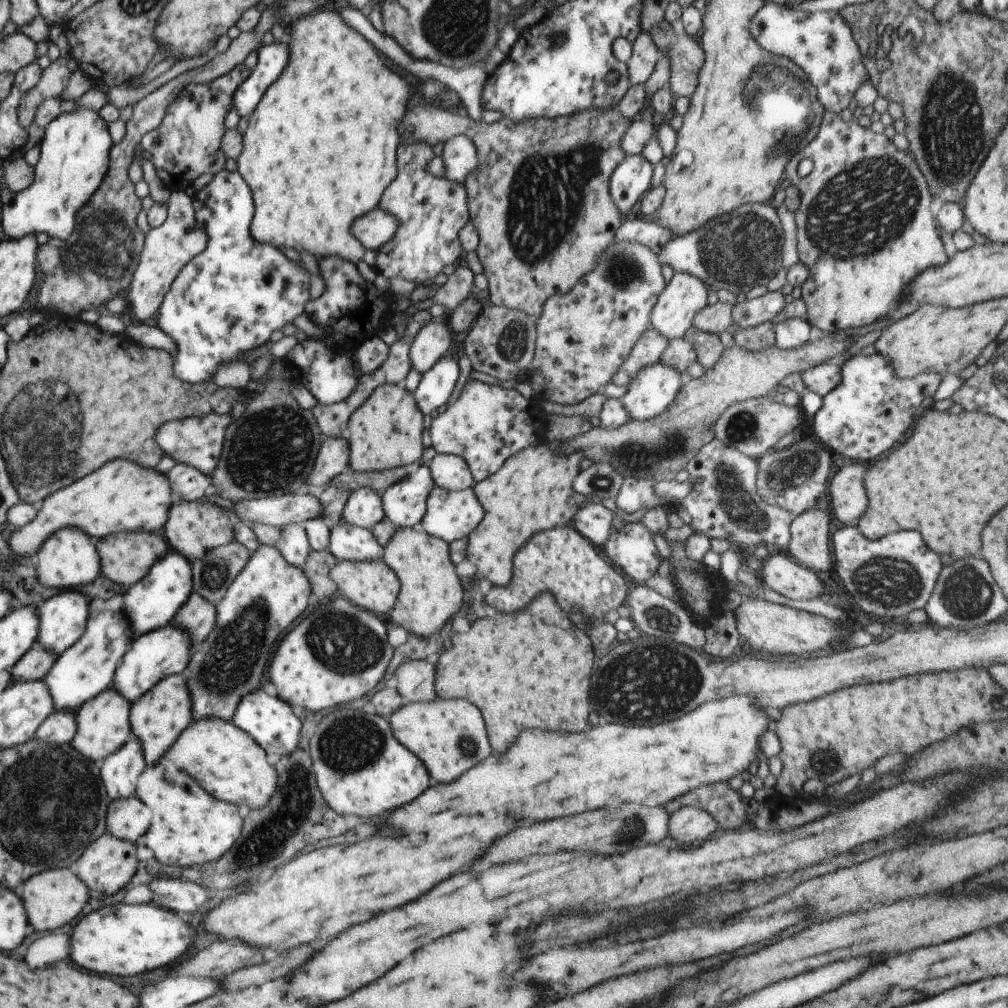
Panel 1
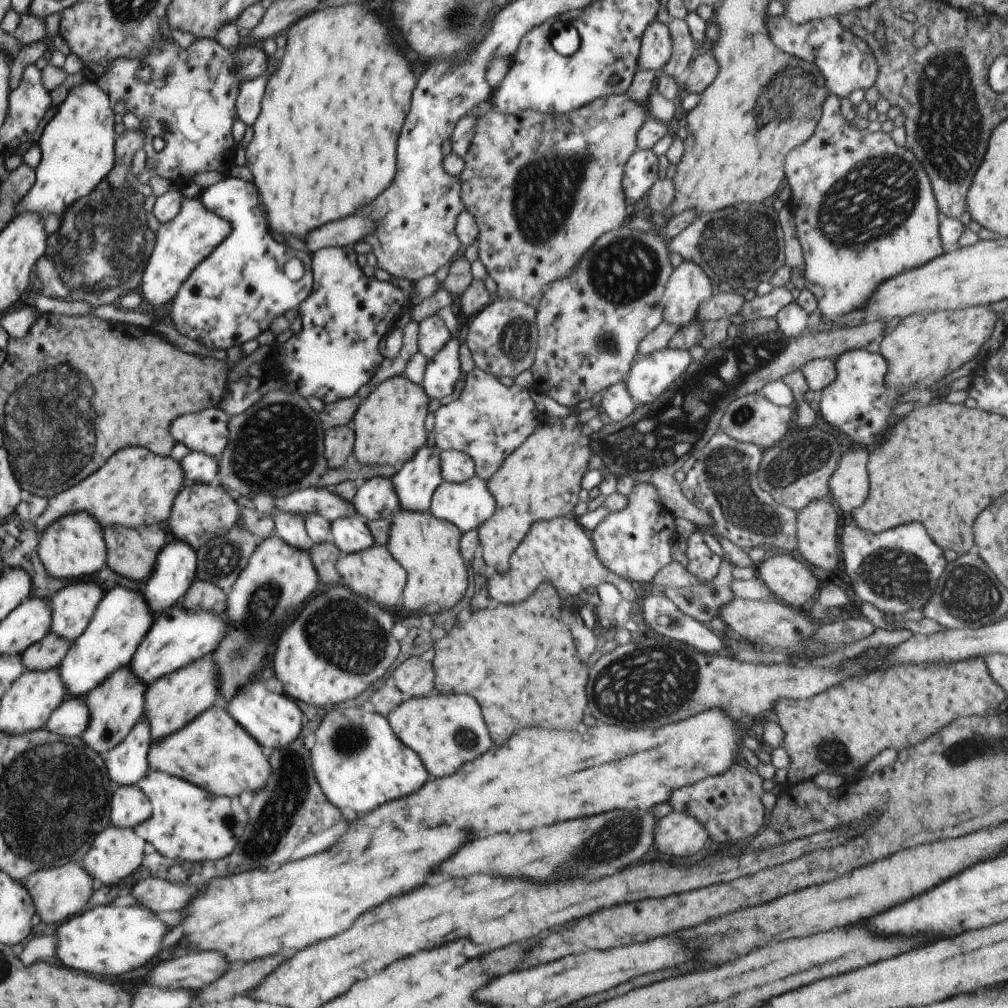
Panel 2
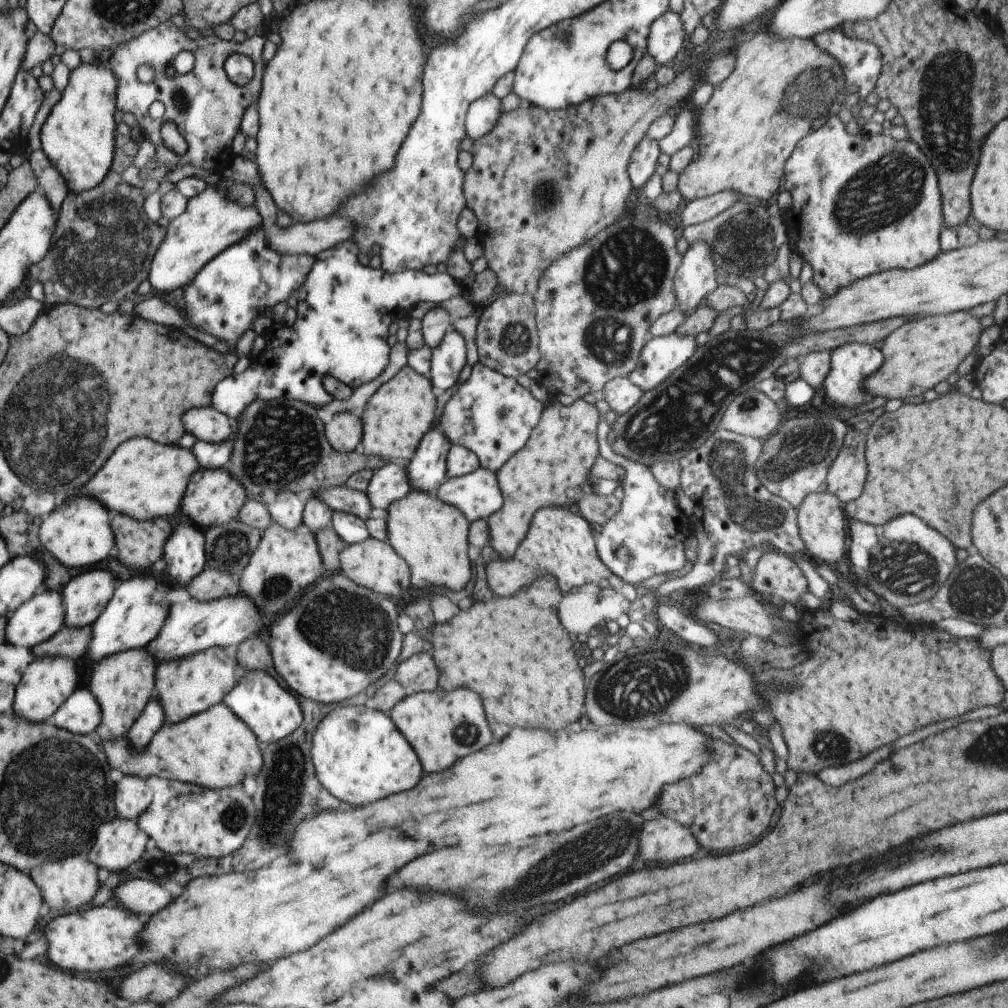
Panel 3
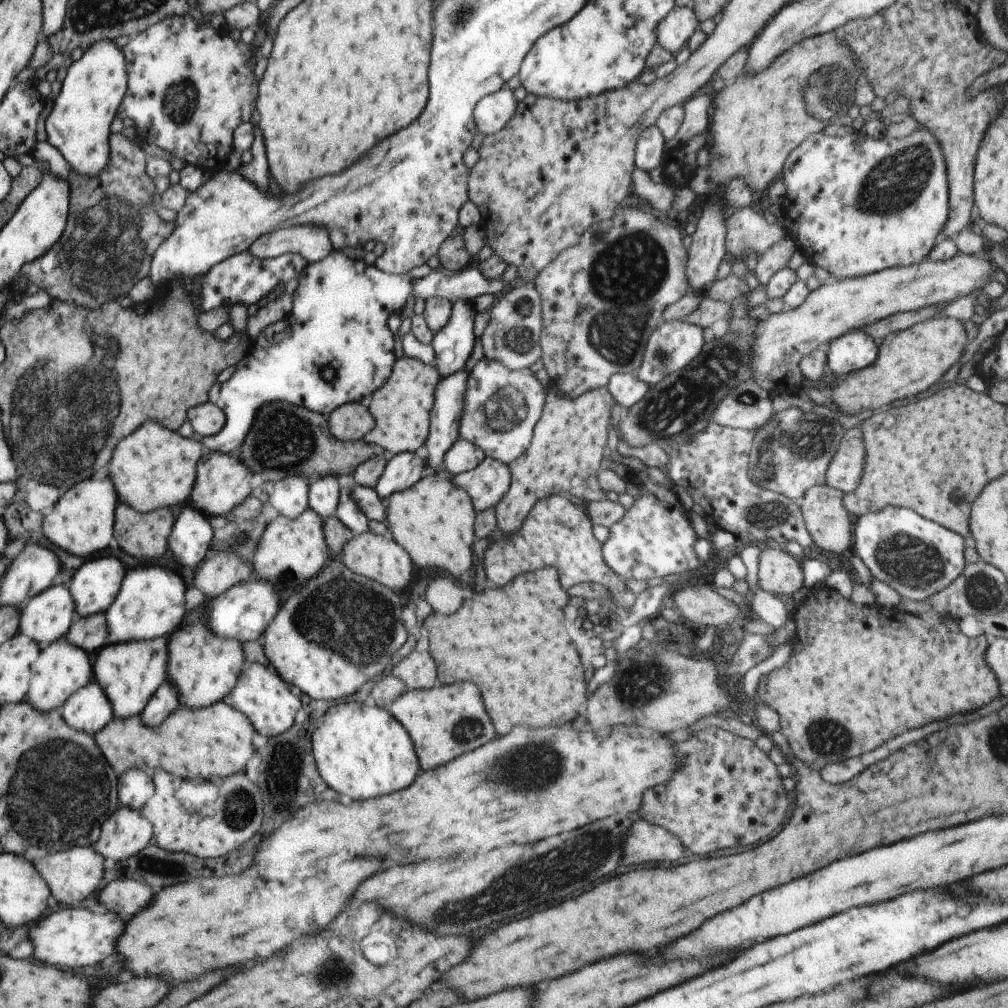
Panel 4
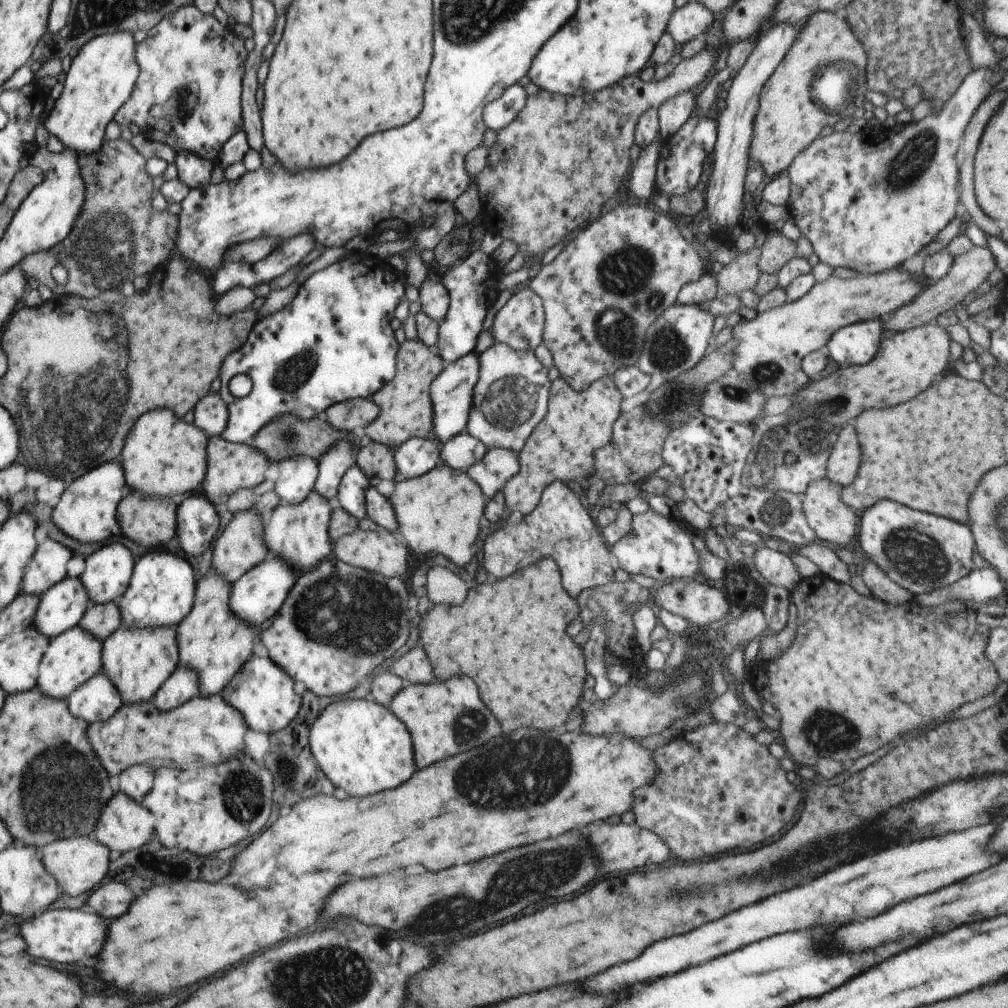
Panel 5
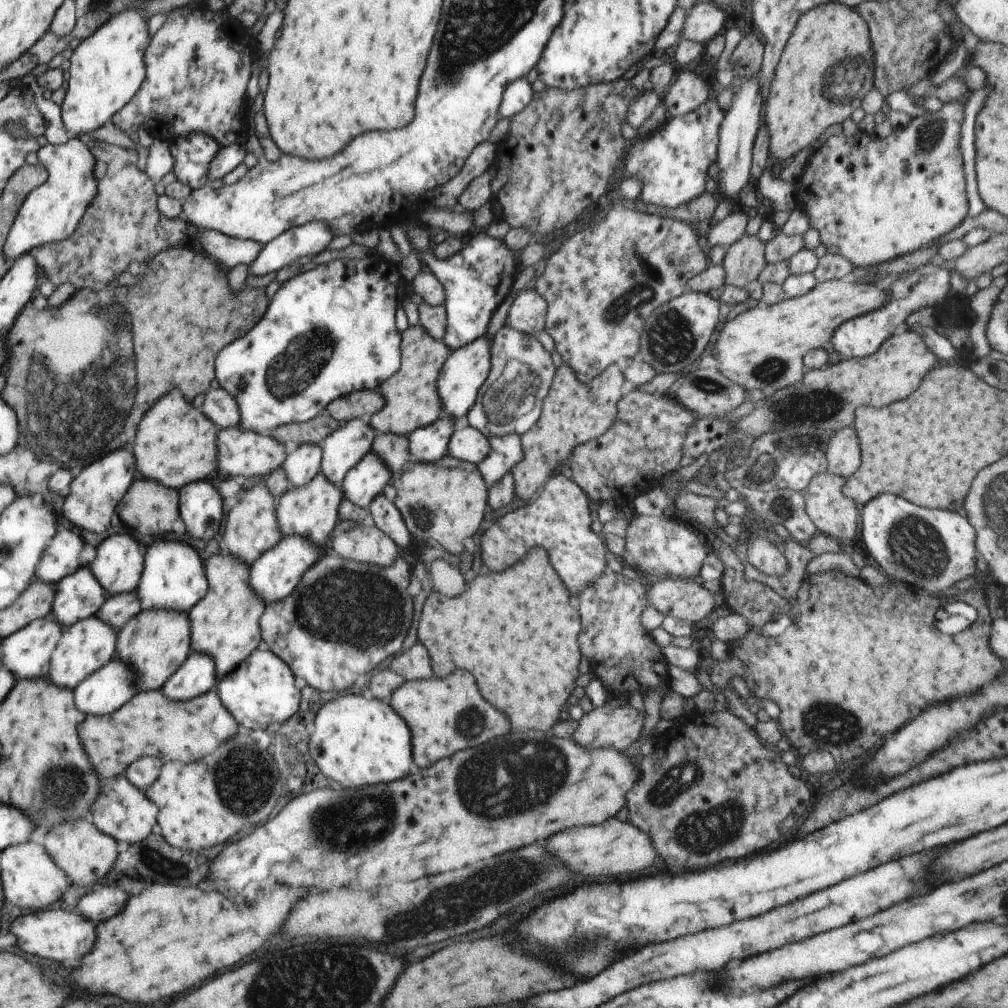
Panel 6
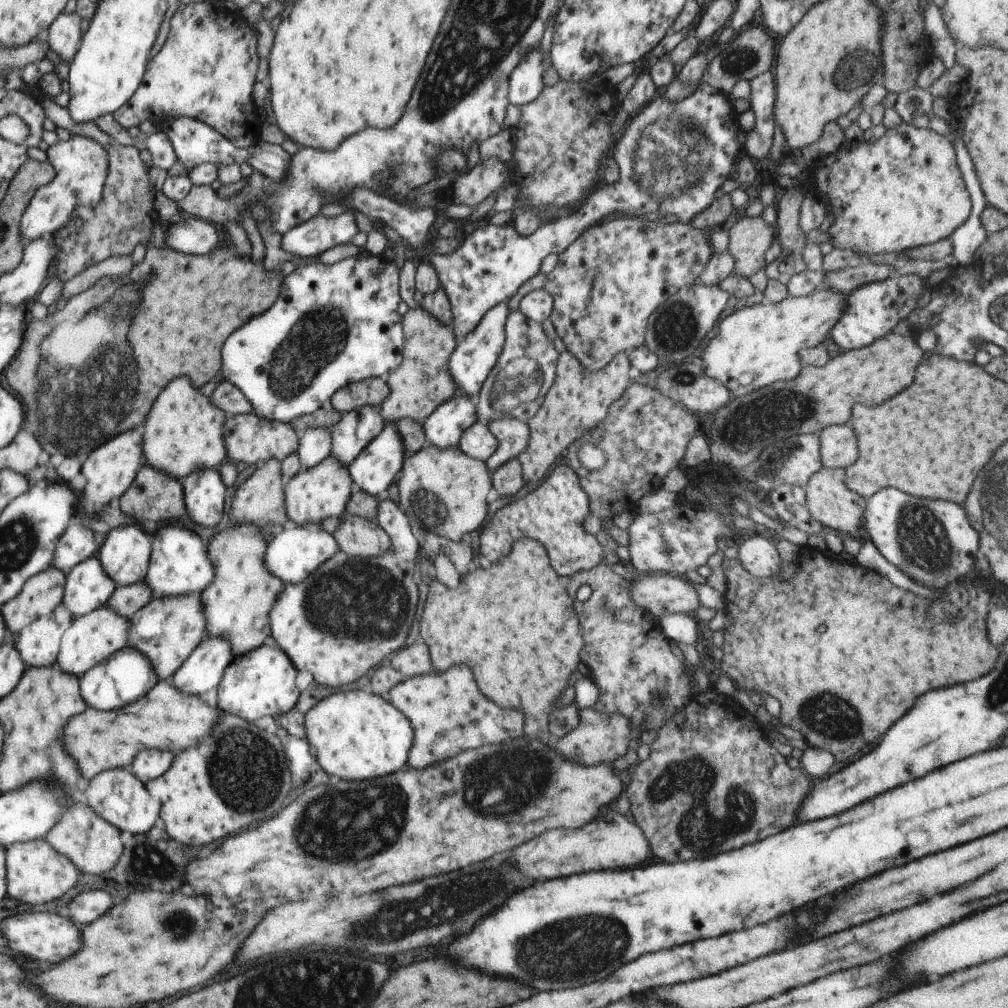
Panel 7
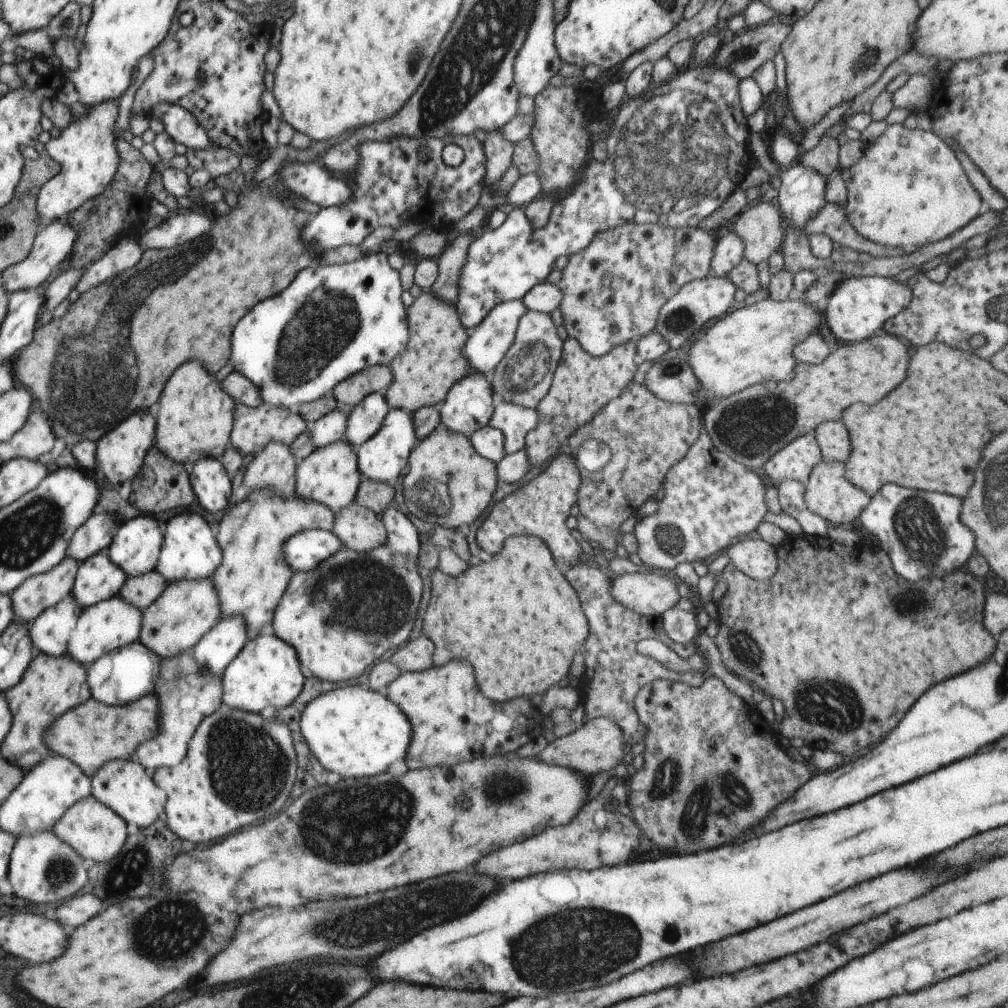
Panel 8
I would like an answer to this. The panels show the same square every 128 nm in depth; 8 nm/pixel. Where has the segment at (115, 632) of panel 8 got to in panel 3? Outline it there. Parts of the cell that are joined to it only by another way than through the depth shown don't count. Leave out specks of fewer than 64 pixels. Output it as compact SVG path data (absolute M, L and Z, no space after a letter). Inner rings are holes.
M65 656L35 657L34 662L27 667L26 674L15 692L15 706L12 713L35 723L50 721L56 710L79 688L82 675L83 671L81 671L79 662L72 660L72 658Z

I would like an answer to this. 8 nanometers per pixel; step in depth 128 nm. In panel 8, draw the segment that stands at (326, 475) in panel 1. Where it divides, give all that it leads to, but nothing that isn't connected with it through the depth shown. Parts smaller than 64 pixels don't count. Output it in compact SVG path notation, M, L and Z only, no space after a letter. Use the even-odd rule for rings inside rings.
M374 365L349 376L332 390L337 402L355 407L371 392L385 394L393 379L390 365Z

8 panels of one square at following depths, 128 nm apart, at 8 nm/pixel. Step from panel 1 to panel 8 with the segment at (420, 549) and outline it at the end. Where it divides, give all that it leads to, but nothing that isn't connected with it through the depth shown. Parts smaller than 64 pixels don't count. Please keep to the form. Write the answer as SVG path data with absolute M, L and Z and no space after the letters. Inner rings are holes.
M438 426L409 454L410 470L403 480L405 504L418 518L456 528L472 524L486 510L498 484L497 466L480 456L461 432Z

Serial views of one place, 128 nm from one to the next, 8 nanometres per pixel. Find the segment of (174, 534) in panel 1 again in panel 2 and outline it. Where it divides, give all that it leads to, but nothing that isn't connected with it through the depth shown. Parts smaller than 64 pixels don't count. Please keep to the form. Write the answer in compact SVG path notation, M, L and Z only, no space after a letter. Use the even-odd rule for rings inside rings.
M192 483L182 487L174 502L174 510L166 524L174 538L186 541L198 550L208 540L230 531L238 520L238 510L240 508L238 508L236 500L222 485Z

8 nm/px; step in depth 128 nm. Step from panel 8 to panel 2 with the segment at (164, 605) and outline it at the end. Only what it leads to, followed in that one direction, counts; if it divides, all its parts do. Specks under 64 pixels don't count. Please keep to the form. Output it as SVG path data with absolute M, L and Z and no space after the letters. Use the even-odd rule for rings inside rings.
M130 665L120 667L84 698L89 710L89 725L80 739L84 740L90 748L96 748L96 752L111 751L114 747L118 747L131 734L139 719L144 717L146 692L147 685L139 679Z

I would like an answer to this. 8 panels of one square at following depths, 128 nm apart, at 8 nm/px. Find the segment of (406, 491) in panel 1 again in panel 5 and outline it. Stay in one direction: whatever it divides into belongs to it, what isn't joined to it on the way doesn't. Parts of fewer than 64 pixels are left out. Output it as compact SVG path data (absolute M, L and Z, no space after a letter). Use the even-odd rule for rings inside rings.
M475 351L468 352L458 360L445 363L442 372L432 381L430 387L433 402L433 431L435 437L444 444L449 438L465 430L470 409L472 408L473 388L480 374L479 356Z

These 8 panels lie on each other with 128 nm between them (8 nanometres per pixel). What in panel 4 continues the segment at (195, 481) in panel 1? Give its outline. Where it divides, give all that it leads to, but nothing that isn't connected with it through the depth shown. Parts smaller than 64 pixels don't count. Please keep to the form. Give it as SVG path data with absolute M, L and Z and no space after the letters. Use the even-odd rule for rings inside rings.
M336 250L321 261L307 264L300 272L298 287L293 292L294 305L290 314L260 331L255 341L252 341L245 358L236 365L236 370L230 379L212 388L210 402L223 409L227 415L227 422L218 435L202 437L206 450L238 454L244 439L252 431L251 426L255 423L256 415L267 404L283 402L328 416L343 404L354 401L368 402L373 392L389 379L396 359L394 333L388 329L386 322L390 314L401 315L408 298L417 295L418 291L421 292L424 300L440 297L454 304L460 299L473 301L482 294L500 294L504 286L502 277L486 278L479 266L468 266L450 276L434 270L423 279L412 280L407 274L384 272L375 264L368 265L364 259L350 259ZM326 367L335 372L332 380L327 381L323 377L323 370Z

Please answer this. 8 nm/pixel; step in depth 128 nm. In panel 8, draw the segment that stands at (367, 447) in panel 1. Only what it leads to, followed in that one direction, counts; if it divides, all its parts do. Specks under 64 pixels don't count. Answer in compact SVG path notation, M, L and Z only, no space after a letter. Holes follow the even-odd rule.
M431 290L422 291L407 308L409 339L407 347L390 366L393 379L384 394L390 408L415 412L422 407L440 405L450 387L471 372L463 348L470 332L461 323L455 304L446 302Z

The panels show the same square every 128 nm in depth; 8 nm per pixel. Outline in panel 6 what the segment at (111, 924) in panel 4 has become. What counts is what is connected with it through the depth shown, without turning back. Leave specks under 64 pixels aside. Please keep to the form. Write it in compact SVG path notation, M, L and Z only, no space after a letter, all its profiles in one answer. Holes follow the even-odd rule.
M65 909L34 910L15 917L9 927L9 932L16 936L18 946L24 952L38 954L42 958L52 958L54 962L64 962L64 960L70 960L70 944L72 944L72 960L80 960L84 954L90 952L96 938L94 926L84 918L86 917L78 912L72 914Z

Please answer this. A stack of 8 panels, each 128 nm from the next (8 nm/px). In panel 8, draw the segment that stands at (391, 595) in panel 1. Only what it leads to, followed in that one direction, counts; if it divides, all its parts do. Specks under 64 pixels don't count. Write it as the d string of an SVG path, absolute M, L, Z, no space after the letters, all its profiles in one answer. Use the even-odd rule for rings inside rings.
M350 503L335 512L333 519L332 532L344 547L368 552L386 542L387 530L381 517L360 503Z

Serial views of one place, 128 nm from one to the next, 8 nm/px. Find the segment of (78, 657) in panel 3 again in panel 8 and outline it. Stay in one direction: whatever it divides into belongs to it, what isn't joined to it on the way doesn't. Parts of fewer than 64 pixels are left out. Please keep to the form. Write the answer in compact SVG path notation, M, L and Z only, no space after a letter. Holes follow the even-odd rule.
M156 569L137 577L128 577L119 595L142 610L150 607L166 590L167 579Z

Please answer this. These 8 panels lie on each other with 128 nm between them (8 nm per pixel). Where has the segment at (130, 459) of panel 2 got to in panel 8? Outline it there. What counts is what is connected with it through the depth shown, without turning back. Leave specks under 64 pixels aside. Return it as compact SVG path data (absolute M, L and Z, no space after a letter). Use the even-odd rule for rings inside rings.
M200 360L184 364L184 368L180 368L176 376L172 376L172 384L168 384L164 400L160 400L160 404L154 409L155 419L158 421L156 447L183 465L193 466L197 460L204 458L220 459L227 452L236 403L237 400L223 389L223 382L212 376Z

